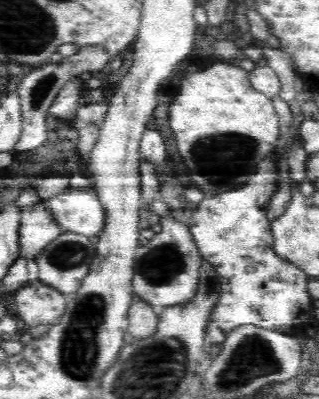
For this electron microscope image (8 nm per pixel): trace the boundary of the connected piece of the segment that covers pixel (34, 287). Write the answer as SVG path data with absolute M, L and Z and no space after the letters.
M34 260L27 261L28 283L16 291L17 316L29 327L53 324L65 310L66 300L52 287L45 285L38 276Z

